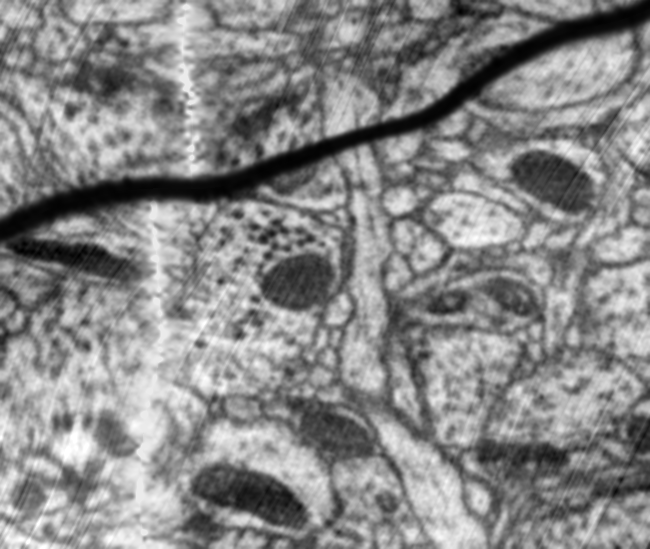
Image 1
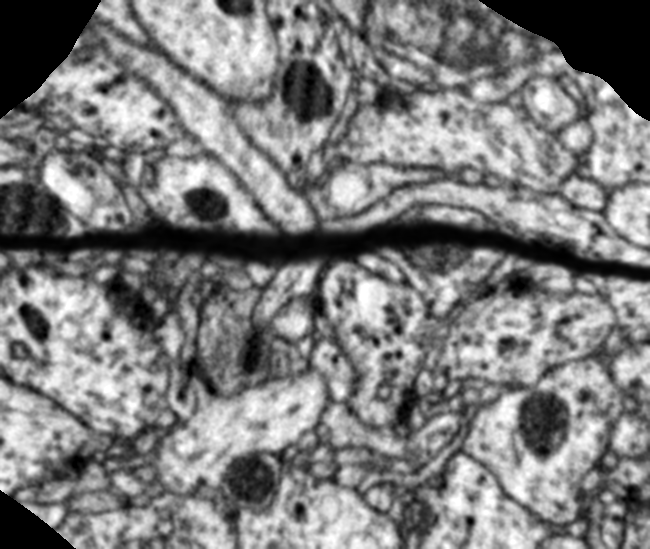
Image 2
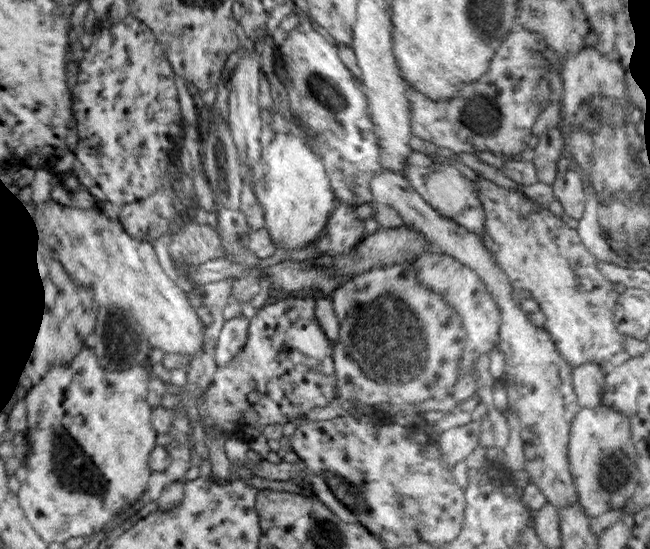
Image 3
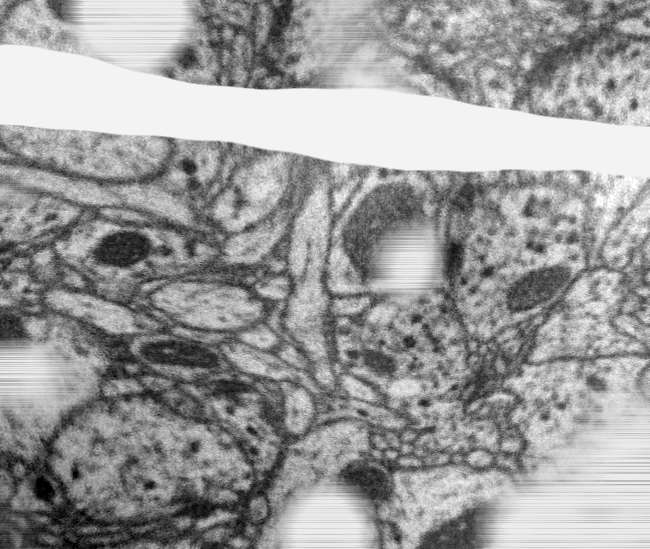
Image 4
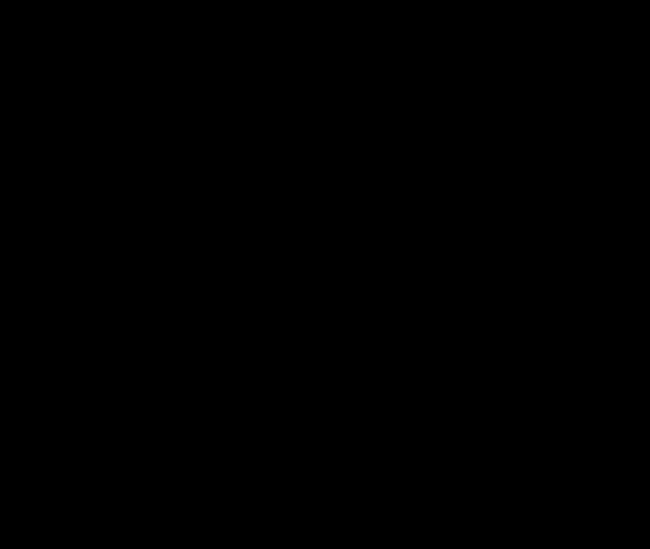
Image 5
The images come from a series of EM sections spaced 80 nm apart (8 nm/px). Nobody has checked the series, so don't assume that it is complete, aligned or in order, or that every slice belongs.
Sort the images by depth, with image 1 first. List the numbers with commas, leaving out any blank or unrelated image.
1, 4, 3, 2

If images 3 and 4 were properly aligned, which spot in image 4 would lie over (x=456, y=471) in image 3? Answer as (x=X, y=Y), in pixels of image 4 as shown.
(x=522, y=184)

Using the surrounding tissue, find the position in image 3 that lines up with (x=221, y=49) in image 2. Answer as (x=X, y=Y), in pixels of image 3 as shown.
(x=428, y=26)

